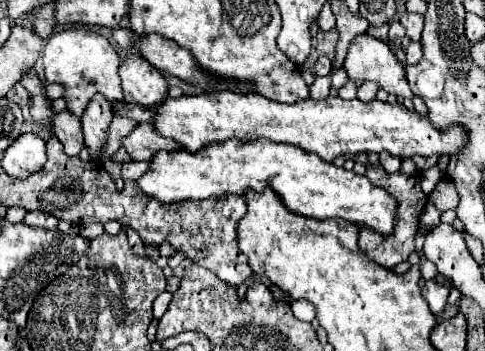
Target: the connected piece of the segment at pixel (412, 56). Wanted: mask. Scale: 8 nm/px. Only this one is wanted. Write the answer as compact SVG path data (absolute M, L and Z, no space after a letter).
M411 41L411 43L407 45L405 53L407 53L407 59L405 59L405 63L403 63L403 65L413 65L413 63L419 63L419 61L421 61L421 43Z

